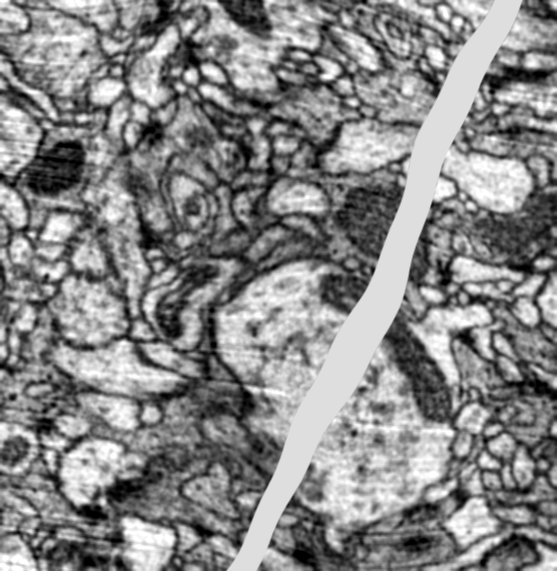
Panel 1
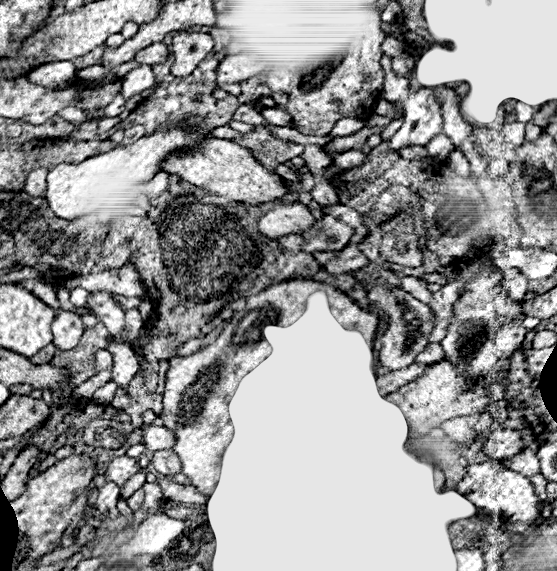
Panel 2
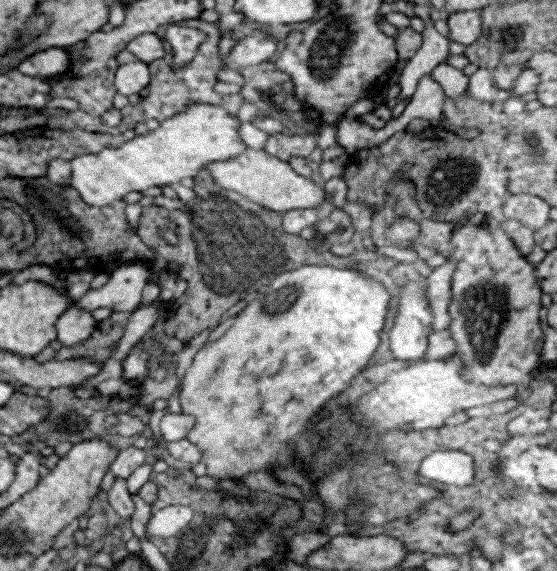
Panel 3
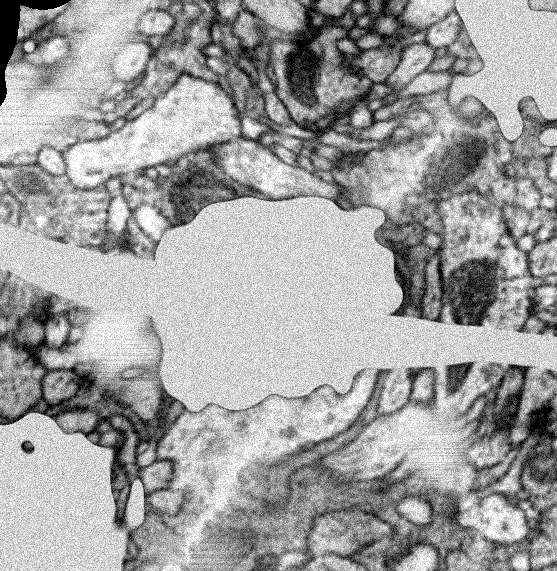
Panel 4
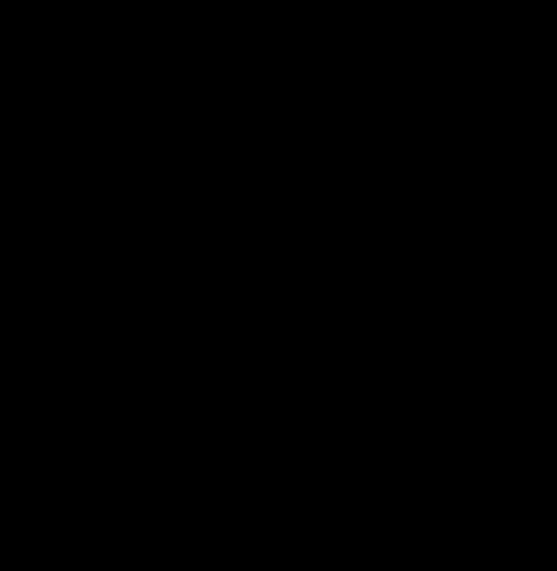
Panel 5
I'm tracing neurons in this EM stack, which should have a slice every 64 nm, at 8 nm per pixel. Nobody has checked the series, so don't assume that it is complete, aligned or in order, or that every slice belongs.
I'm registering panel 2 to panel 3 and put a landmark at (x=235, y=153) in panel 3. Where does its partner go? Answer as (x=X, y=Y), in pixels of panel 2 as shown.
(x=213, y=151)

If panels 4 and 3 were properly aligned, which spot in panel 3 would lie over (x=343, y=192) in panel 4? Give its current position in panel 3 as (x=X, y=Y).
(x=343, y=197)

